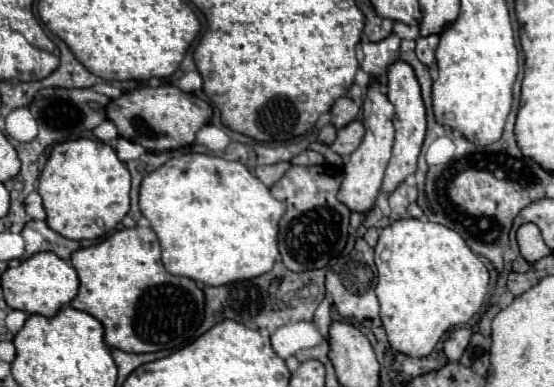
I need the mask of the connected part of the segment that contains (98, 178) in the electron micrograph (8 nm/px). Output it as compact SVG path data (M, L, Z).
M89 138L57 144L39 178L47 224L69 240L101 238L115 230L129 212L129 186L131 174L109 144Z

